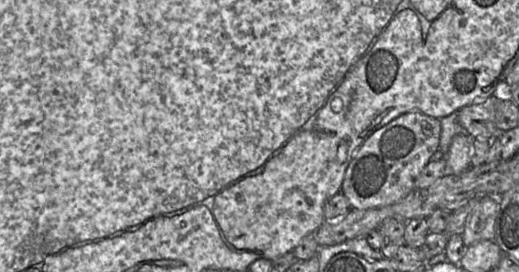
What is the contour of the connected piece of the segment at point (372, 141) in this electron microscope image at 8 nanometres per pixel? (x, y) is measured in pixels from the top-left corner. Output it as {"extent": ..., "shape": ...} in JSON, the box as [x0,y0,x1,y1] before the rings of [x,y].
{"extent":[341,112,440,210],"shape":[[[421,112],[404,113],[373,132],[356,150],[343,179],[341,192],[352,209],[366,210],[392,205],[415,189],[415,180],[439,148],[440,119]]]}

